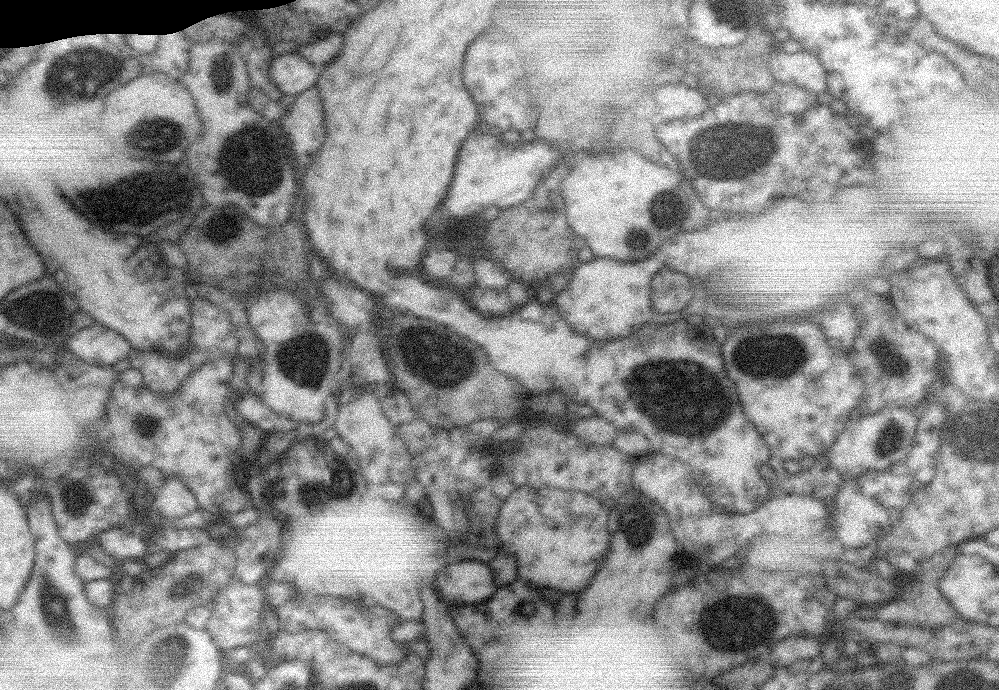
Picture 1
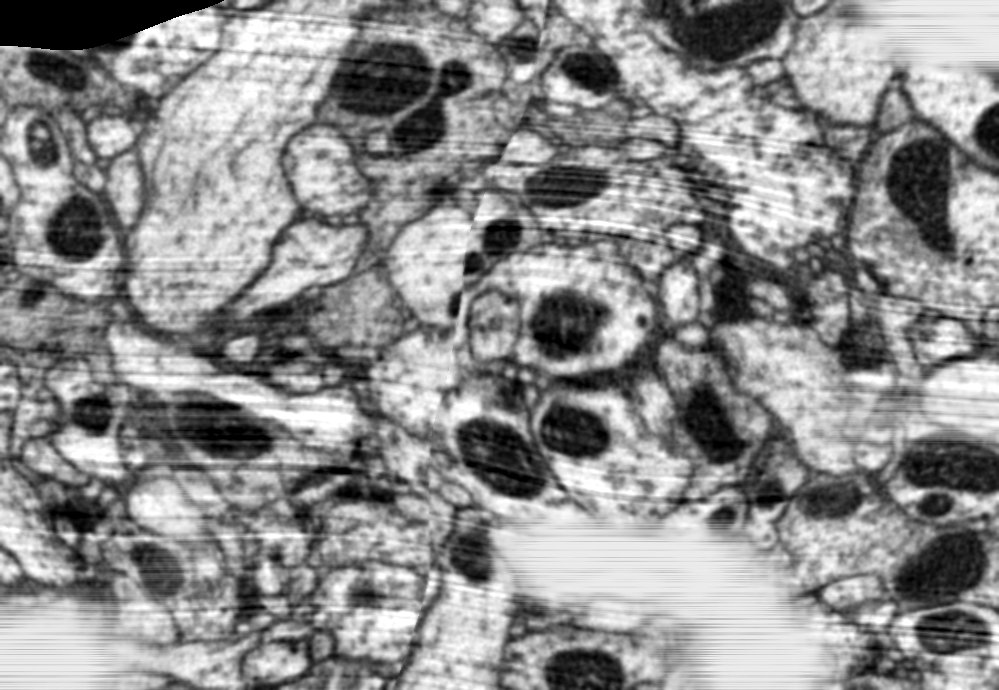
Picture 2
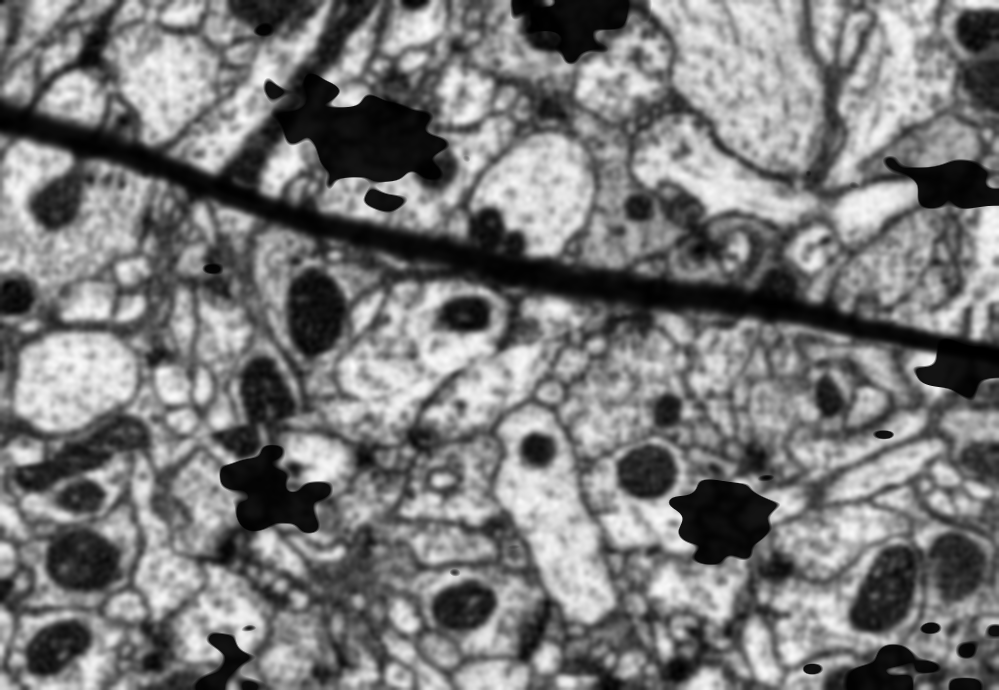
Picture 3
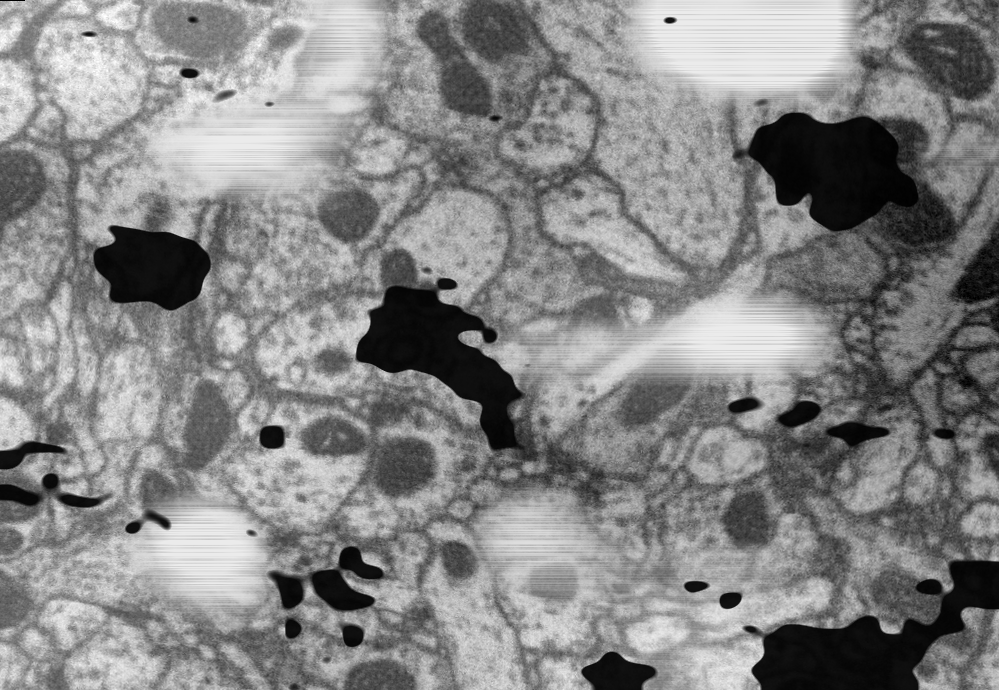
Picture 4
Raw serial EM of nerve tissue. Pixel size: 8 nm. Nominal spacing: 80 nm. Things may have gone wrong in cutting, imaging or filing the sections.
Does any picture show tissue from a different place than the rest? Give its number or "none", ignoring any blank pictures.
none

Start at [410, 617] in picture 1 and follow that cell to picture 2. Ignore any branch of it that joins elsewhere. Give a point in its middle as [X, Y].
[217, 665]

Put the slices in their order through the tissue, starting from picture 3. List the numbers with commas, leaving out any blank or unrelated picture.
3, 4, 2, 1

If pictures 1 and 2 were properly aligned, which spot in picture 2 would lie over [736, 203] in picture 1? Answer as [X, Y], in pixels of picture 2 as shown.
[569, 226]

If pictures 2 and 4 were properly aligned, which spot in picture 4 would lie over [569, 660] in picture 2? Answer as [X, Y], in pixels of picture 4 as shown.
[394, 668]

